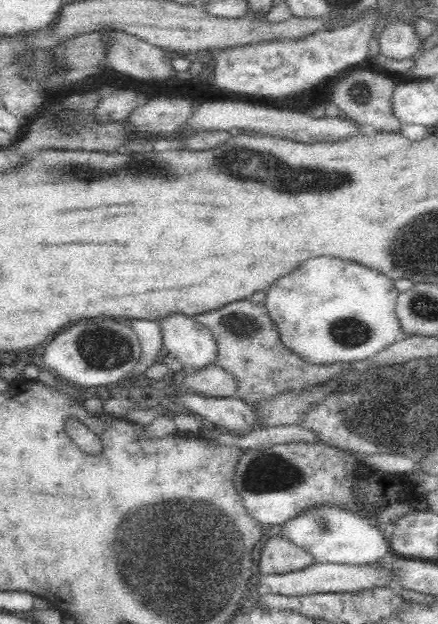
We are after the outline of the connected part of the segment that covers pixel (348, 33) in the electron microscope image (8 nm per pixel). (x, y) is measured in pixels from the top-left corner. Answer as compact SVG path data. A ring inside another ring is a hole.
M370 19L349 24L348 27L313 34L307 39L263 42L254 46L229 48L219 53L208 78L223 92L283 99L300 93L323 80L332 79L349 66L362 66L368 54L368 42L372 38Z

